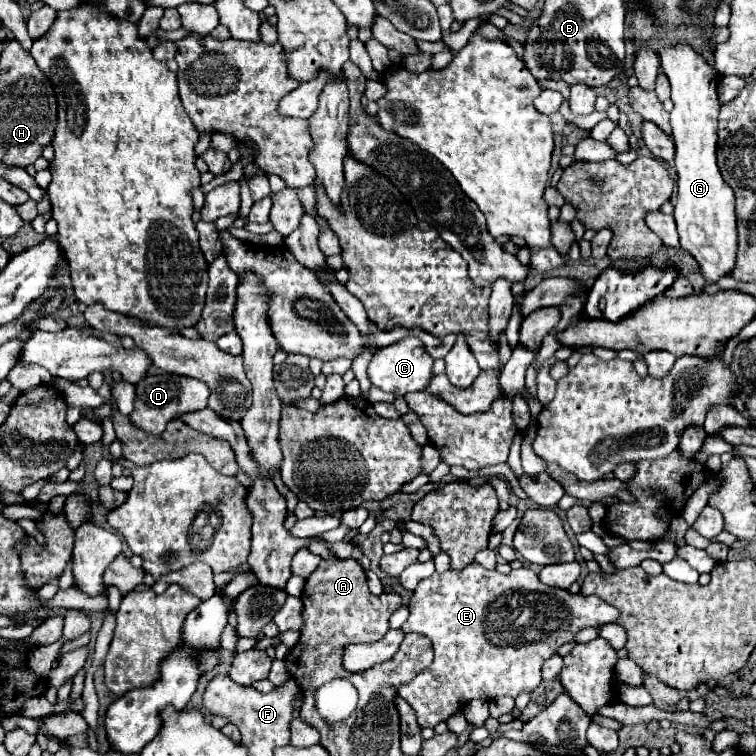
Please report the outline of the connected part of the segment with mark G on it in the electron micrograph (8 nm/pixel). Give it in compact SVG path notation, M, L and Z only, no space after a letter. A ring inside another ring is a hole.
M688 44L664 46L660 60L662 72L672 84L674 102L670 124L676 144L674 166L678 172L678 202L674 208L674 218L678 224L680 246L694 256L706 284L716 284L722 276L732 272L738 252L734 192L724 182L716 164L716 128L720 110L718 74Z

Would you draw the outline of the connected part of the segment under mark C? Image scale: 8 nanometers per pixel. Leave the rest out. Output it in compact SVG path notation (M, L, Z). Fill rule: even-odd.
M406 336L404 340L398 340L396 344L390 344L382 348L378 354L374 354L368 366L368 378L374 386L382 388L384 392L392 392L394 396L404 396L408 392L422 392L428 388L432 380L432 364L434 360L426 352L422 340L416 340L416 336Z

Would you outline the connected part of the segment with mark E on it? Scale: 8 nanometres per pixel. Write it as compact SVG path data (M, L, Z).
M472 562L470 566L466 566L466 568L460 570L460 572L456 572L456 570L446 570L446 572L442 572L442 574L434 572L428 580L422 580L422 582L416 586L416 590L412 592L412 598L410 598L410 602L408 602L408 610L410 610L410 616L408 616L408 620L402 624L400 630L402 630L404 634L408 634L408 632L418 632L418 634L428 636L430 642L432 642L432 648L434 648L434 662L430 664L430 668L426 668L426 670L424 670L422 674L418 674L412 682L402 684L402 686L396 690L396 694L398 694L400 698L404 698L404 700L412 706L412 710L416 712L416 718L418 718L420 728L436 728L440 722L446 722L448 716L452 716L454 712L462 710L462 706L464 706L466 702L474 700L474 698L480 698L480 700L494 700L494 698L498 698L498 696L512 696L512 698L516 698L522 690L532 692L532 690L542 682L542 676L540 676L542 662L544 662L546 658L550 658L552 654L556 654L556 650L558 650L562 644L572 642L572 638L574 638L574 634L576 634L578 630L582 630L582 628L586 628L586 626L600 628L602 624L616 622L616 618L618 618L618 610L616 610L614 606L606 604L604 600L600 600L600 598L596 598L596 596L584 598L582 594L570 596L566 590L550 588L550 586L542 584L542 582L538 580L538 574L536 574L534 570L530 570L530 568L520 568L520 570L512 570L510 574L500 574L500 572L496 572L496 570L480 568L480 564L476 564L476 562Z

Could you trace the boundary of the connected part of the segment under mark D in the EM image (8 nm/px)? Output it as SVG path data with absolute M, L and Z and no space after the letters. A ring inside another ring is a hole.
M156 372L146 376L142 382L136 384L136 408L130 414L130 420L150 432L150 434L160 434L164 432L166 424L176 416L176 414L186 414L186 412L196 412L204 410L208 406L208 386L196 378L188 376L176 376L168 372ZM158 374L158 376L156 376Z

